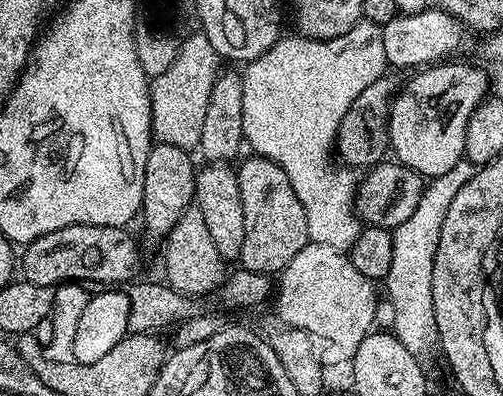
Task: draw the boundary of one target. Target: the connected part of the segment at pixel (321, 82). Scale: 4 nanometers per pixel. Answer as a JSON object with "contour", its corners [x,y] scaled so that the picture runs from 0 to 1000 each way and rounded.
{"contour":[[[720,48],[718,58],[698,66],[690,86],[674,86],[674,96],[618,101],[596,86],[581,88],[555,96],[539,116],[539,126],[485,164],[479,194],[485,361],[493,371],[497,364],[509,391],[547,409],[571,439],[579,480],[586,480],[586,500],[594,500],[602,540],[610,540],[610,591],[616,609],[692,639],[722,573],[712,538],[704,533],[714,455],[710,444],[700,444],[704,437],[692,422],[668,424],[654,414],[654,381],[664,381],[674,308],[682,308],[682,288],[690,288],[698,258],[706,258],[706,247],[714,247],[714,237],[722,237],[722,227],[730,227],[738,207],[767,189],[761,86],[751,63]]]}

